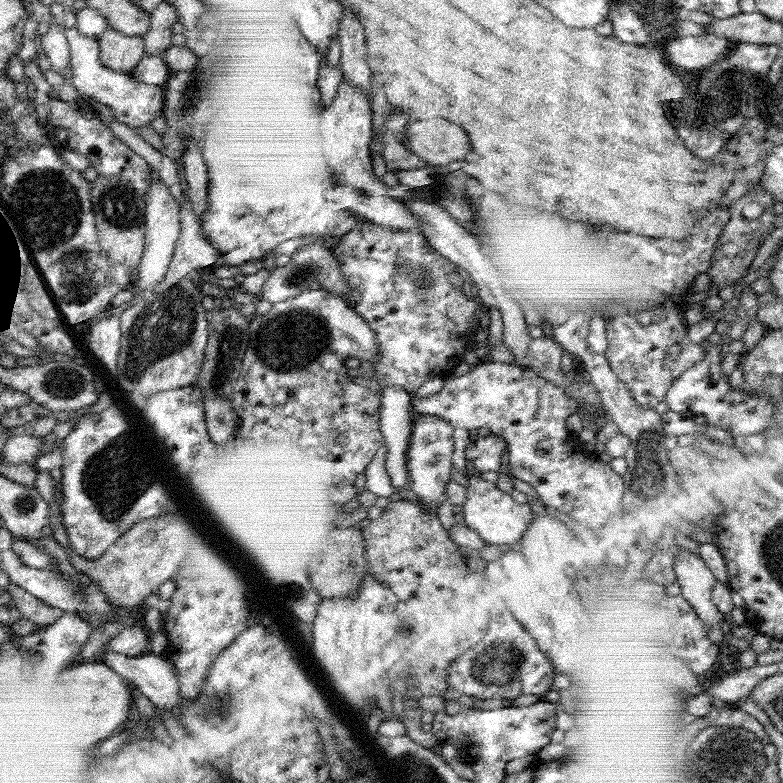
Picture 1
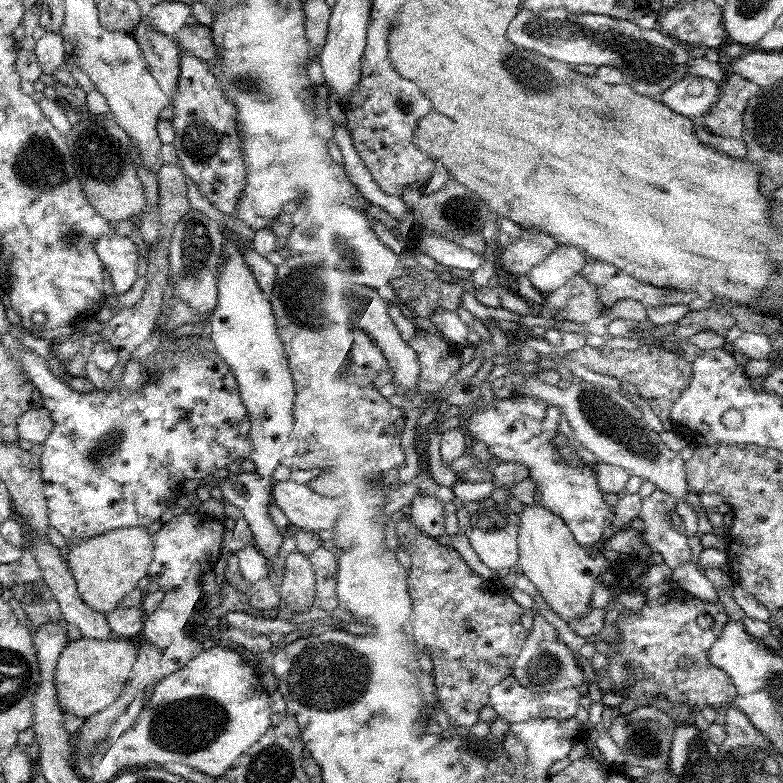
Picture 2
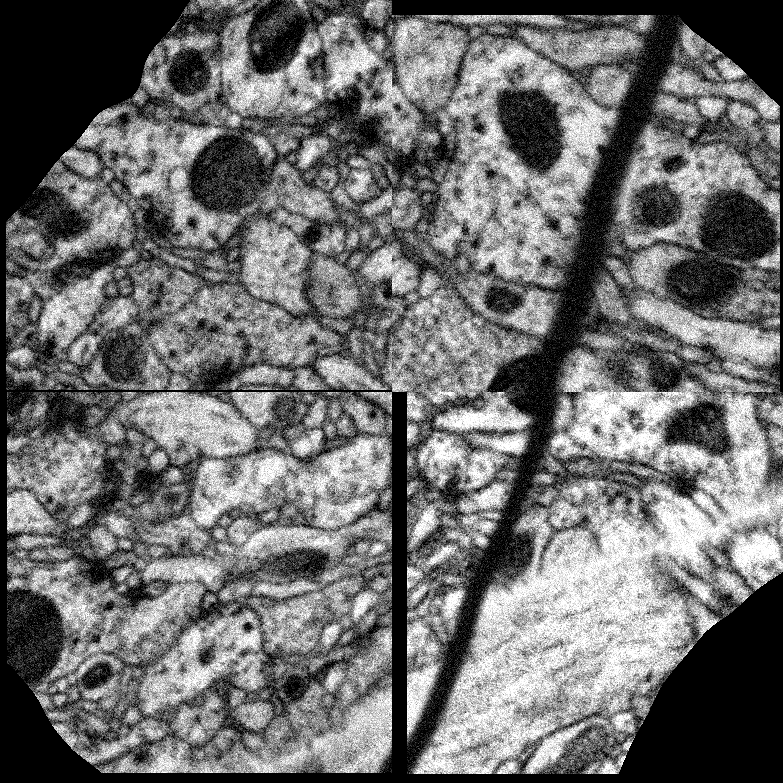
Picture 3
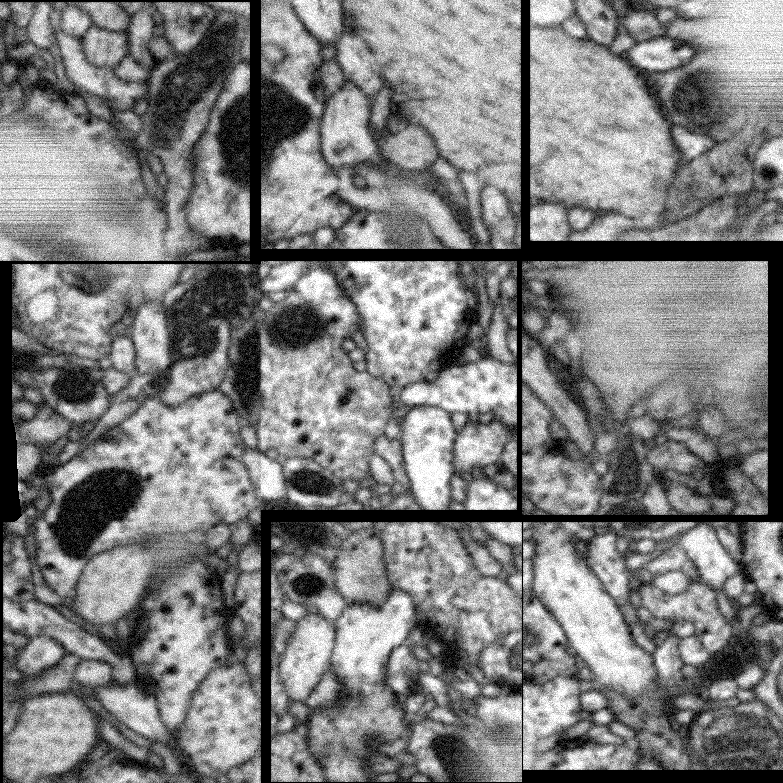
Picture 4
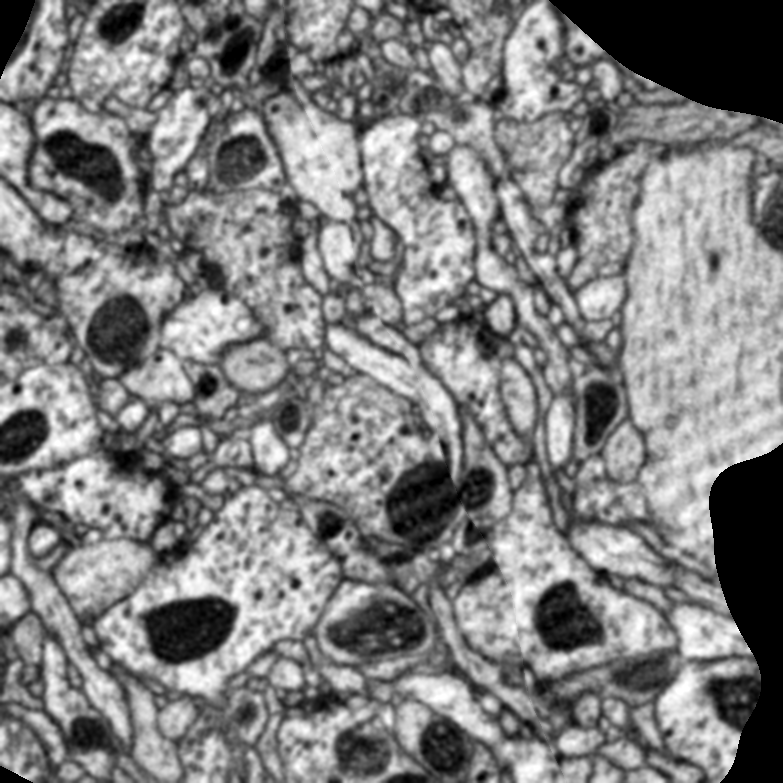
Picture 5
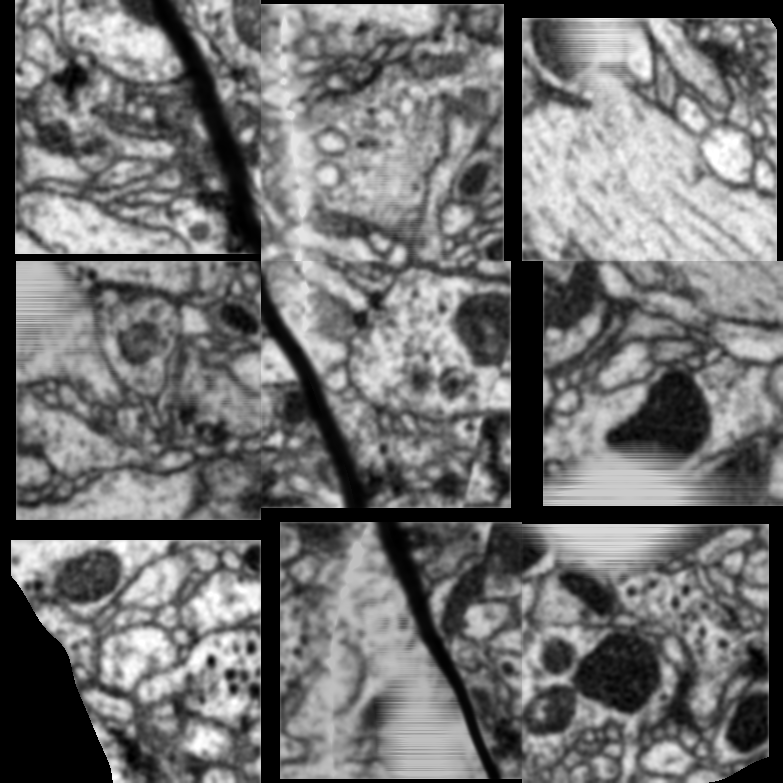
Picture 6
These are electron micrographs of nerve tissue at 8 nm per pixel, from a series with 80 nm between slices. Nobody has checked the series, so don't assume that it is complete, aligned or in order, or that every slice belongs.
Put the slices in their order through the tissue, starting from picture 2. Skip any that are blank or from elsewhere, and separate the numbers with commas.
2, 3, 5, 1, 4, 6

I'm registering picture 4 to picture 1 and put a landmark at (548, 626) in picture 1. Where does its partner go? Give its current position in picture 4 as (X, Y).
(572, 608)

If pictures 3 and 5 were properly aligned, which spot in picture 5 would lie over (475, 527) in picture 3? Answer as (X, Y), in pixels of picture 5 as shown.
(528, 346)

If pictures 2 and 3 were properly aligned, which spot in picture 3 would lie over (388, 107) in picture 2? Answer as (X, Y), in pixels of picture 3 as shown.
(626, 532)

